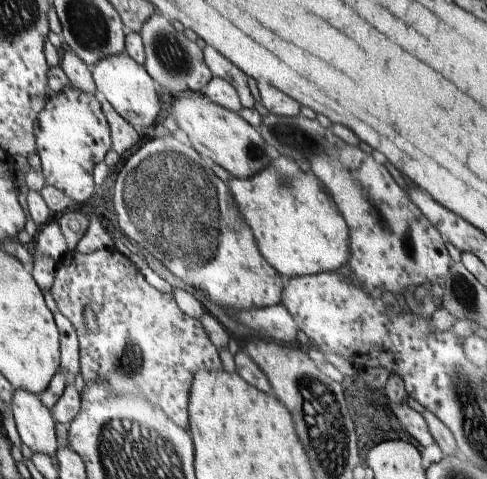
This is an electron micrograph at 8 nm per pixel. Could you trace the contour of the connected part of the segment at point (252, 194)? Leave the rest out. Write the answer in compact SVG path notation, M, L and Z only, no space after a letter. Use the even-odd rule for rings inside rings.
M279 153L272 157L272 162L262 172L250 178L234 178L228 182L232 198L244 216L244 222L255 235L259 244L260 254L280 274L290 277L300 277L337 271L348 260L348 226L338 212L334 200L324 192L320 178L314 172L300 170L300 161L290 155Z

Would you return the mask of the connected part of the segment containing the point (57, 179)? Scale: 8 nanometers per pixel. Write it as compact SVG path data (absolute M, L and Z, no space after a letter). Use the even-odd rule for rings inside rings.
M69 84L52 94L35 123L37 153L40 156L43 176L48 184L79 207L96 189L93 173L106 152L112 148L105 114L100 110L99 99Z

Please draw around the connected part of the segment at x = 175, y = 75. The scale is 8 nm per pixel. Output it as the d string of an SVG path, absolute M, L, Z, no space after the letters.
M152 16L140 30L140 38L145 50L144 68L152 80L160 82L172 96L180 92L202 92L203 88L212 80L213 74L208 68L202 50L196 42L190 40L183 32L176 31L171 22L162 16Z

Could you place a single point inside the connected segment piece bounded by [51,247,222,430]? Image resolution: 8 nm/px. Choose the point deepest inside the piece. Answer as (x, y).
(143, 338)

